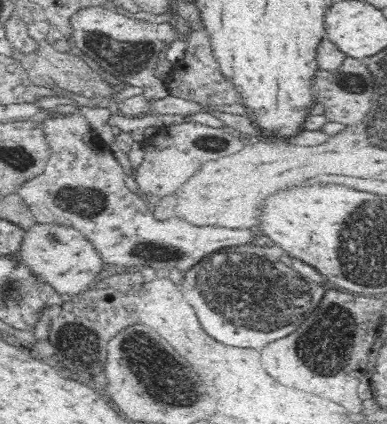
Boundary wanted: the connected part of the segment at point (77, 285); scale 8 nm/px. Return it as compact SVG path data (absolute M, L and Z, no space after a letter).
M40 224L28 229L22 241L22 249L18 251L18 257L20 257L18 260L24 261L24 264L50 287L60 294L67 293L70 296L88 291L105 264L98 251L94 249L94 244L87 241L82 233L60 225L58 225L58 233L56 233L56 225L52 227L52 225Z

